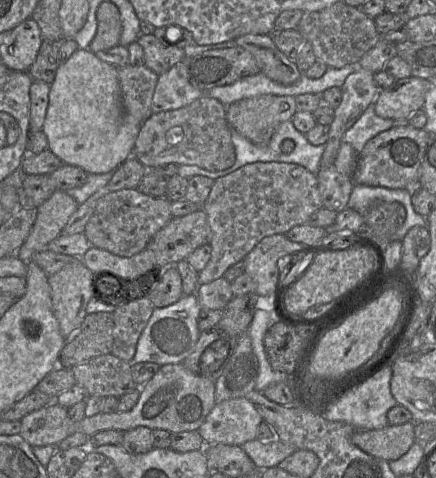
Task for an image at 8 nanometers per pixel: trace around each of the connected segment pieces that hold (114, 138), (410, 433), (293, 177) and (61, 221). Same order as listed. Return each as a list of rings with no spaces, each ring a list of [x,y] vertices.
[[[77,49],[56,71],[50,84],[49,100],[42,132],[48,140],[47,149],[58,157],[63,165],[79,167],[87,174],[104,174],[114,171],[133,154],[141,122],[125,114],[118,79],[118,68],[100,60],[89,49]]]
[[[415,422],[387,425],[375,430],[356,430],[351,441],[376,459],[394,461],[415,443]]]
[[[254,162],[214,180],[208,198],[201,206],[210,227],[211,256],[205,268],[198,273],[199,286],[223,277],[230,266],[243,260],[264,237],[286,234],[294,226],[307,223],[311,215],[321,207],[316,175],[297,164]]]
[[[56,190],[36,208],[37,216],[29,235],[15,255],[10,256],[17,257],[25,263],[31,262],[33,253],[45,250],[49,242],[62,233],[68,219],[78,206],[66,192]]]

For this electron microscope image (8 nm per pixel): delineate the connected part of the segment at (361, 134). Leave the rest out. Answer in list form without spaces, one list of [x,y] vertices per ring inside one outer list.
[[[374,102],[371,103],[367,109],[362,113],[362,115],[358,118],[358,120],[353,124],[351,128],[349,128],[344,136],[343,142],[350,144],[353,149],[359,154],[363,149],[364,145],[377,134],[386,131],[394,126],[397,126],[399,123],[404,122],[396,122],[392,119],[379,117],[374,110]]]

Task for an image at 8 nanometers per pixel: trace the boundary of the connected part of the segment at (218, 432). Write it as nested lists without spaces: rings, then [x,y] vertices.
[[[246,397],[216,403],[198,432],[206,445],[242,446],[257,439],[263,418]]]

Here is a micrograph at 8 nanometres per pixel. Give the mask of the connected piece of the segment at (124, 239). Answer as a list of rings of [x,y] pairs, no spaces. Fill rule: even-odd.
[[[137,188],[109,192],[98,201],[84,235],[94,248],[132,258],[144,250],[151,238],[171,220],[170,204],[166,198],[143,194]]]

